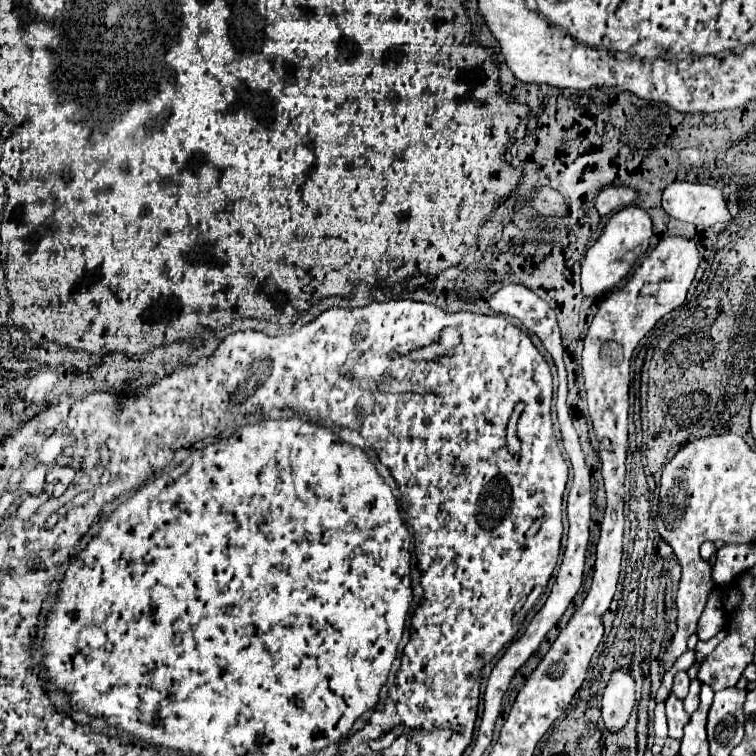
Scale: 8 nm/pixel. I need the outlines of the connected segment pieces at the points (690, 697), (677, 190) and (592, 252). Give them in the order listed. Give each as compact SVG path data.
M697 680L691 682L691 690L685 698L685 712L687 714L693 714L697 708L699 708L699 690L701 690L701 684Z
M673 182L665 188L663 210L681 222L697 222L701 228L711 228L713 224L729 226L731 214L727 202L719 188L693 182Z
M627 206L619 212L615 212L609 222L603 228L603 234L595 240L595 244L587 250L583 262L581 262L581 288L585 296L595 296L601 292L611 290L617 286L629 270L635 266L635 262L645 254L649 248L651 238L651 218L649 214L639 206Z

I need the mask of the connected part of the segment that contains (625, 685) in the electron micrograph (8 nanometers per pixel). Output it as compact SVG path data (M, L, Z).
M615 670L603 692L601 714L605 728L611 734L619 732L627 724L633 706L635 706L635 680L627 670Z

